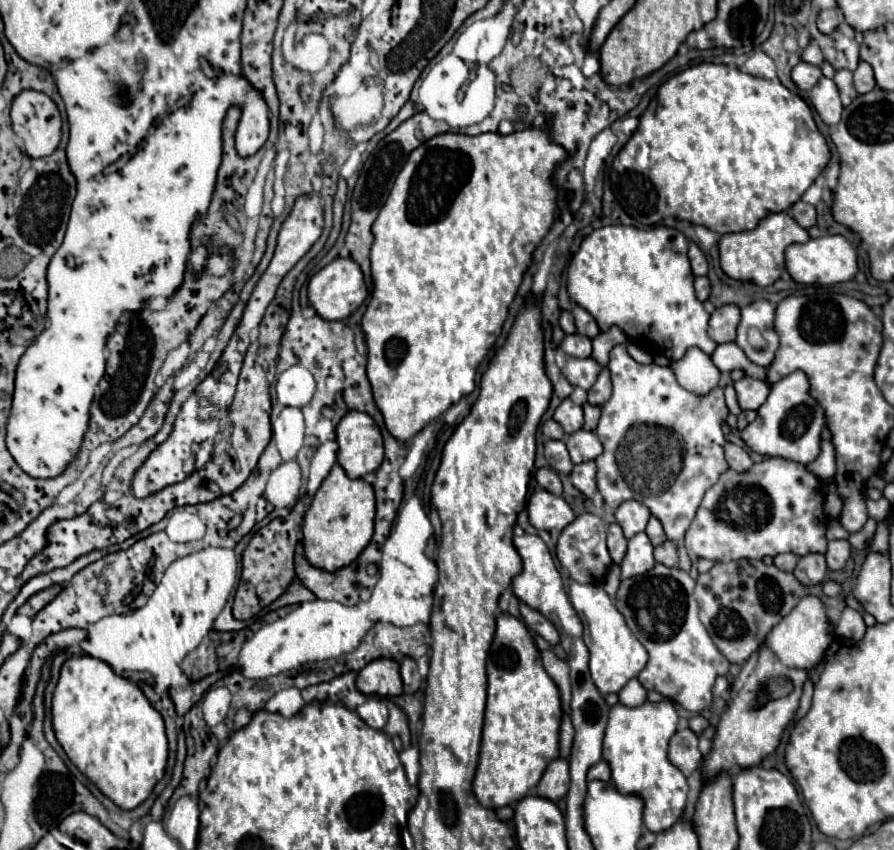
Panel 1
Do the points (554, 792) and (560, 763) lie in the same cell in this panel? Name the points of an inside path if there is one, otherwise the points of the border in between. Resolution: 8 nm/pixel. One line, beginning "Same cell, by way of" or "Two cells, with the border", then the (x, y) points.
Same cell, by way of (551, 789)

